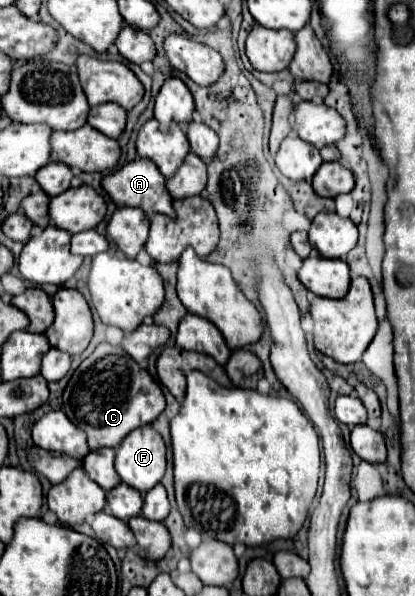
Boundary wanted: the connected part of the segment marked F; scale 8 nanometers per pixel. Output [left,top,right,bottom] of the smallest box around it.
[115,425,167,493]

